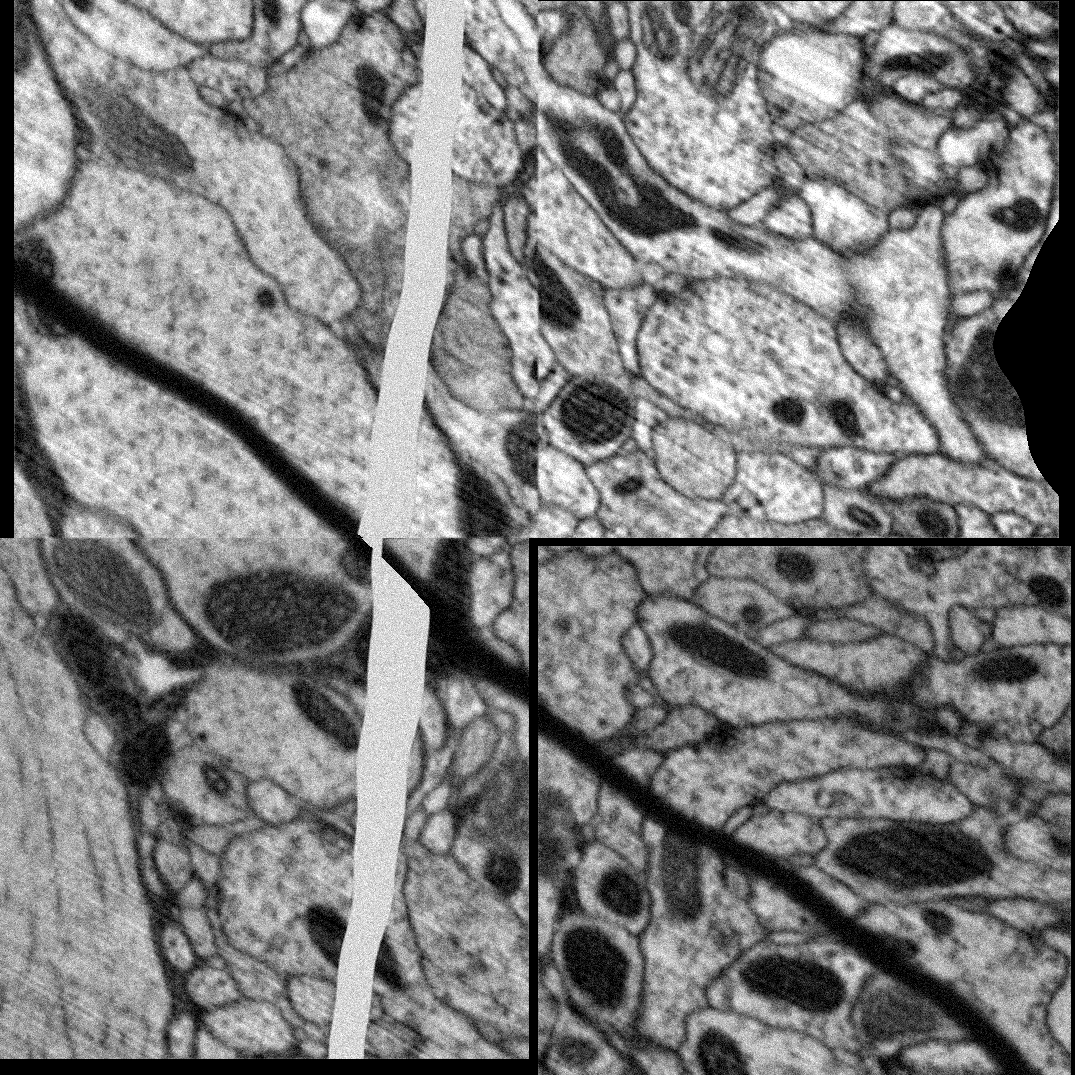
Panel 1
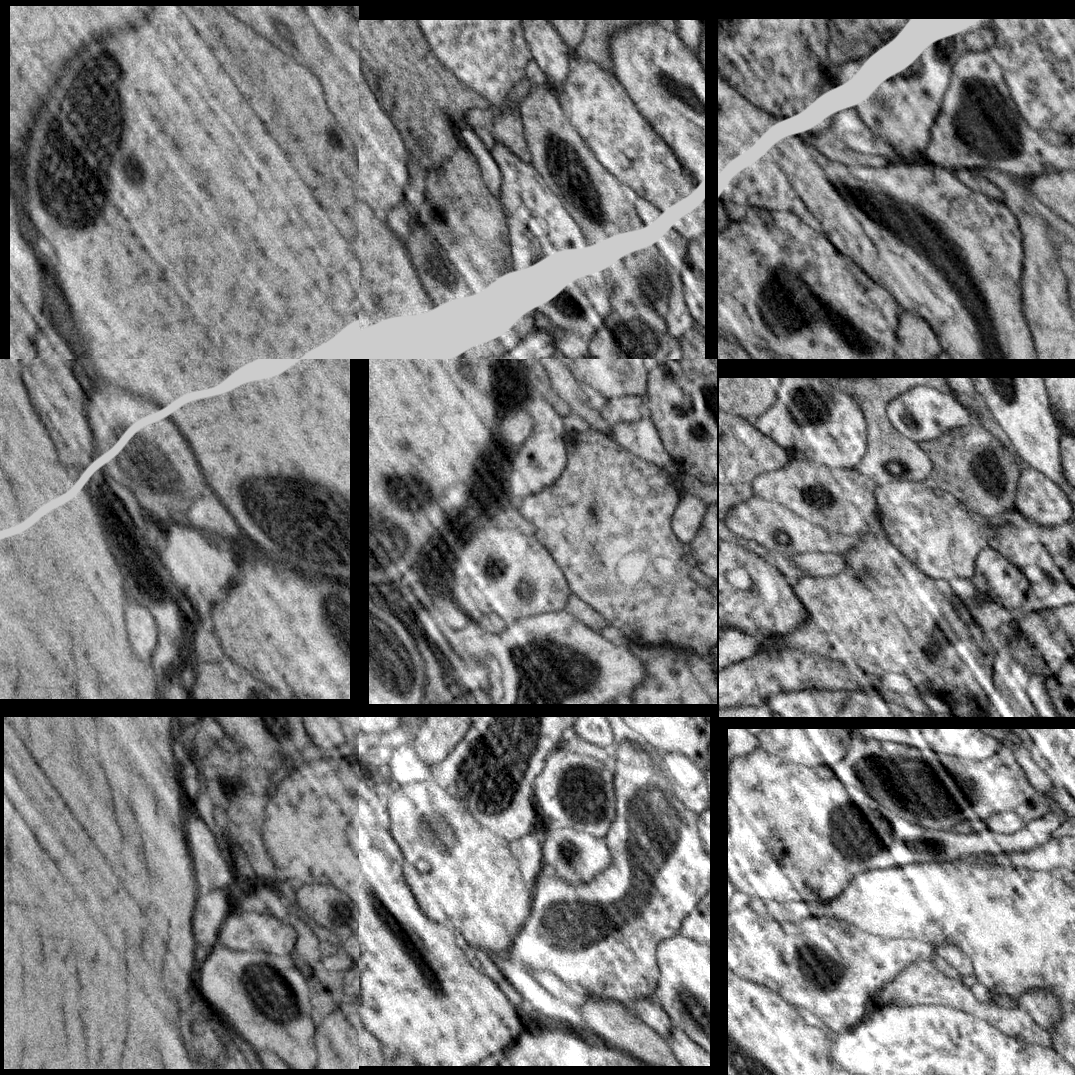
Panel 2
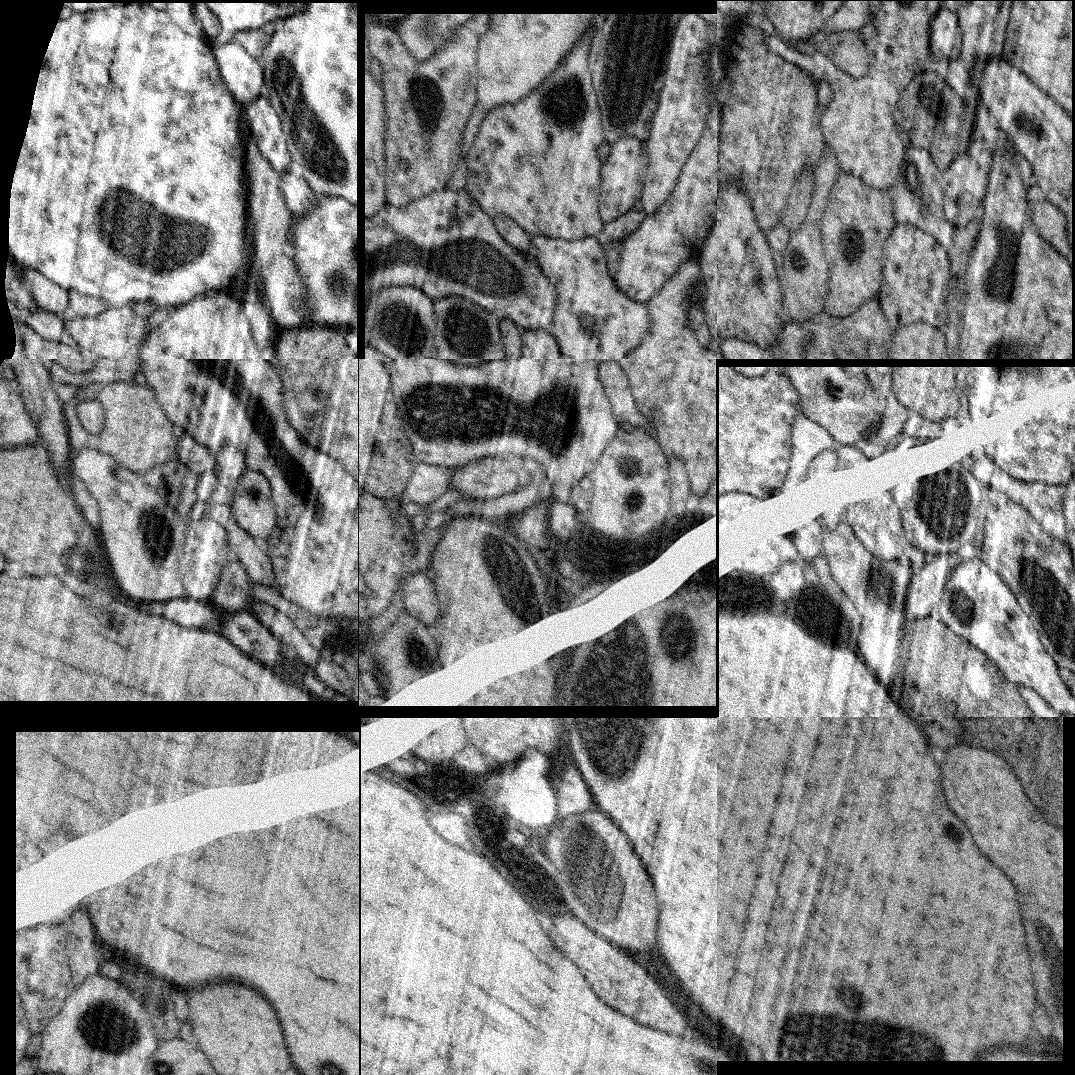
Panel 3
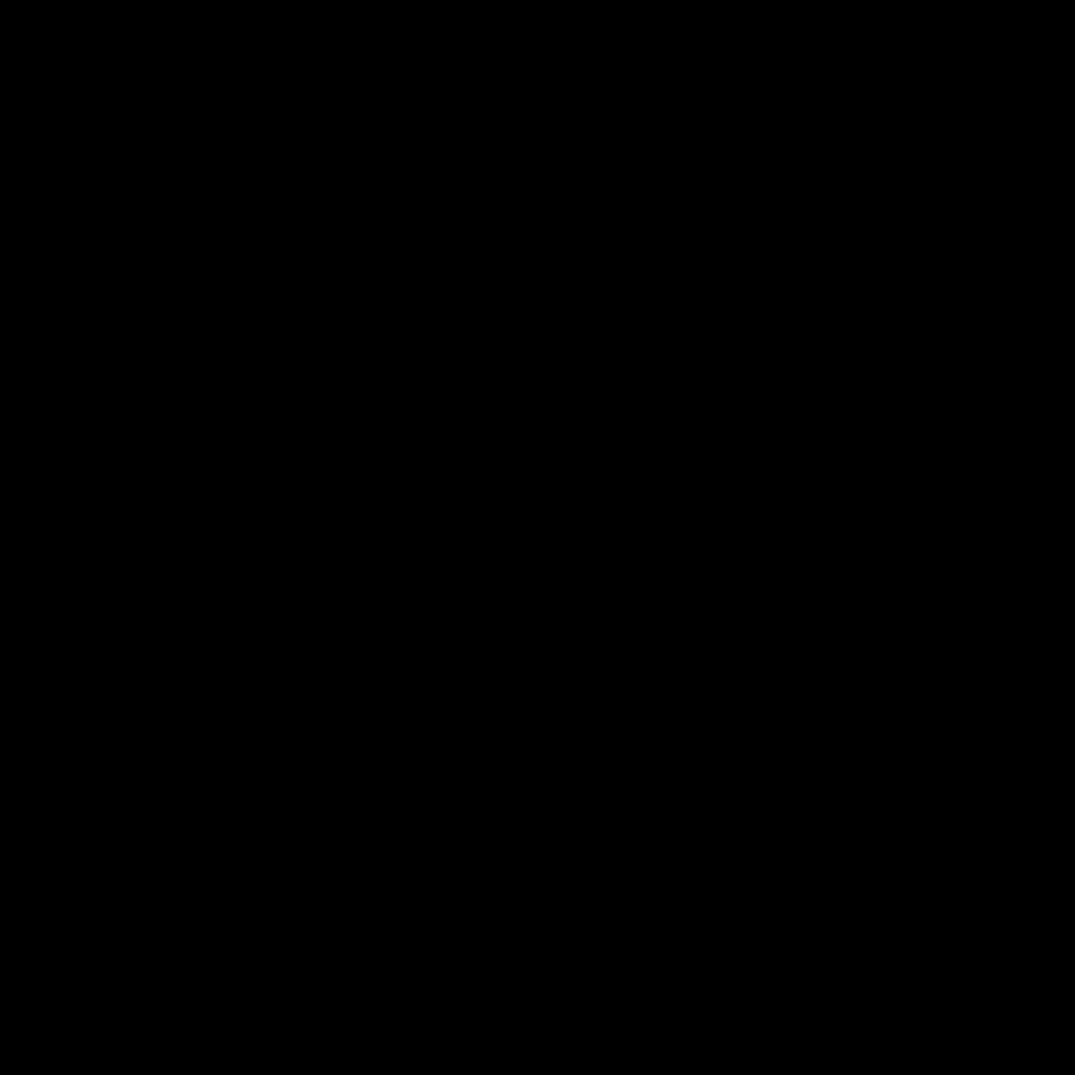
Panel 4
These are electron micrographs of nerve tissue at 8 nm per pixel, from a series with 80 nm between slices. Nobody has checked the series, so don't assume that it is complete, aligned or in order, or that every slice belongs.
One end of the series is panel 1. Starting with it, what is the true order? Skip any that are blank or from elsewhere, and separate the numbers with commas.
1, 3, 2

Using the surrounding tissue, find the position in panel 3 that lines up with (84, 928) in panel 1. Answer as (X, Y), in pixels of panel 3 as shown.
(259, 766)

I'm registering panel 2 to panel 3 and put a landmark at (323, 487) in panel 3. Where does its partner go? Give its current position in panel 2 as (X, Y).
(366, 855)

